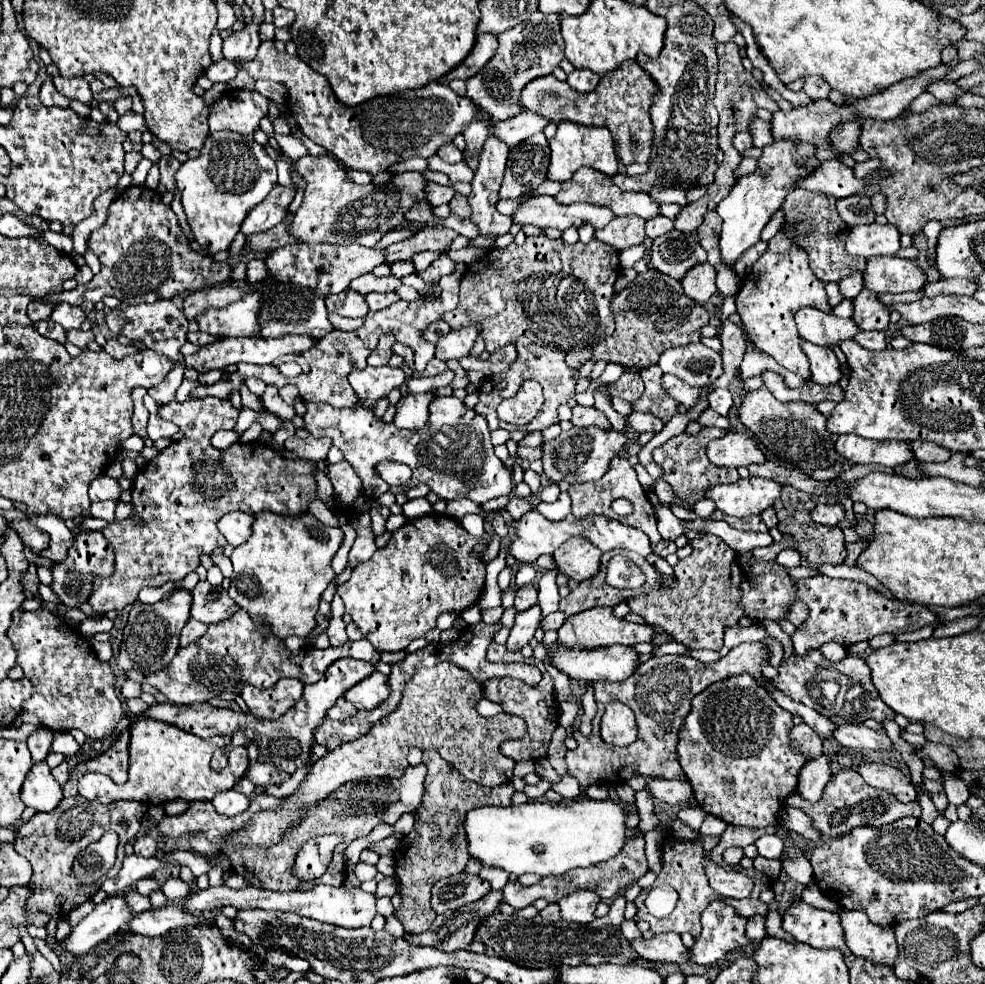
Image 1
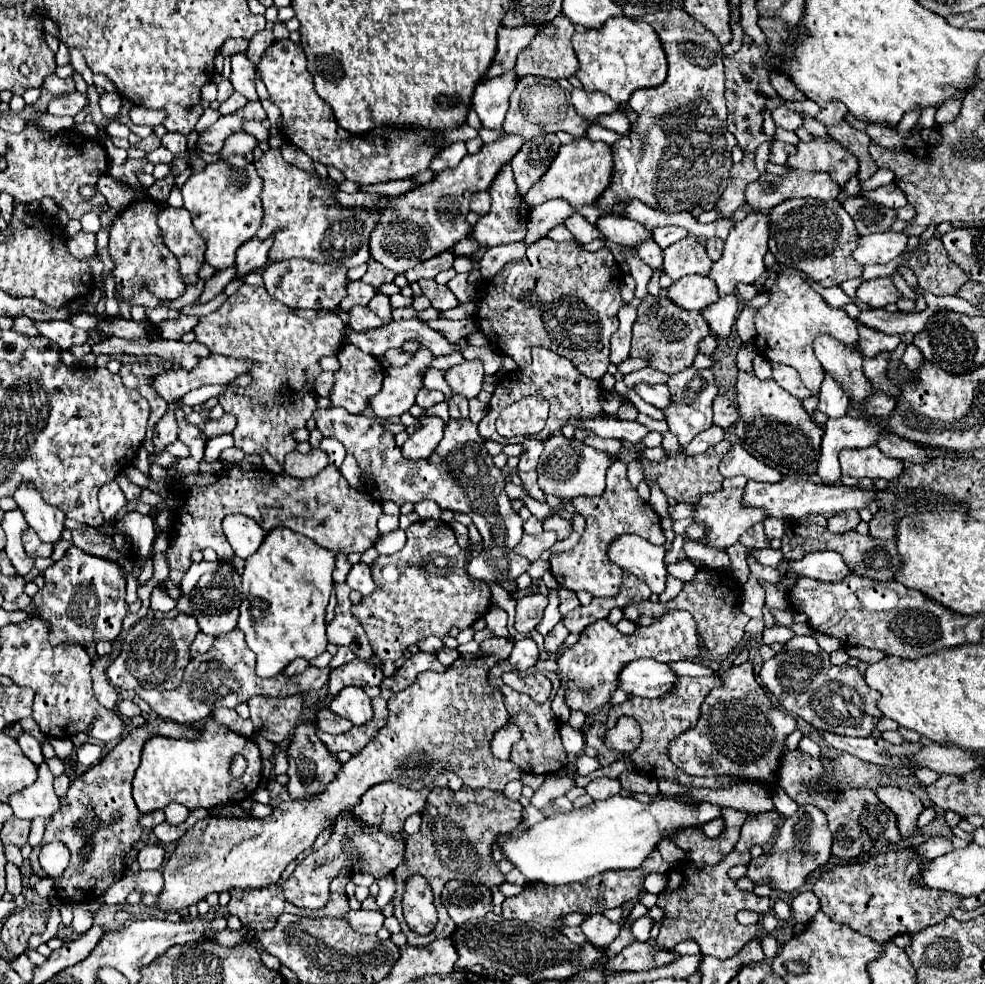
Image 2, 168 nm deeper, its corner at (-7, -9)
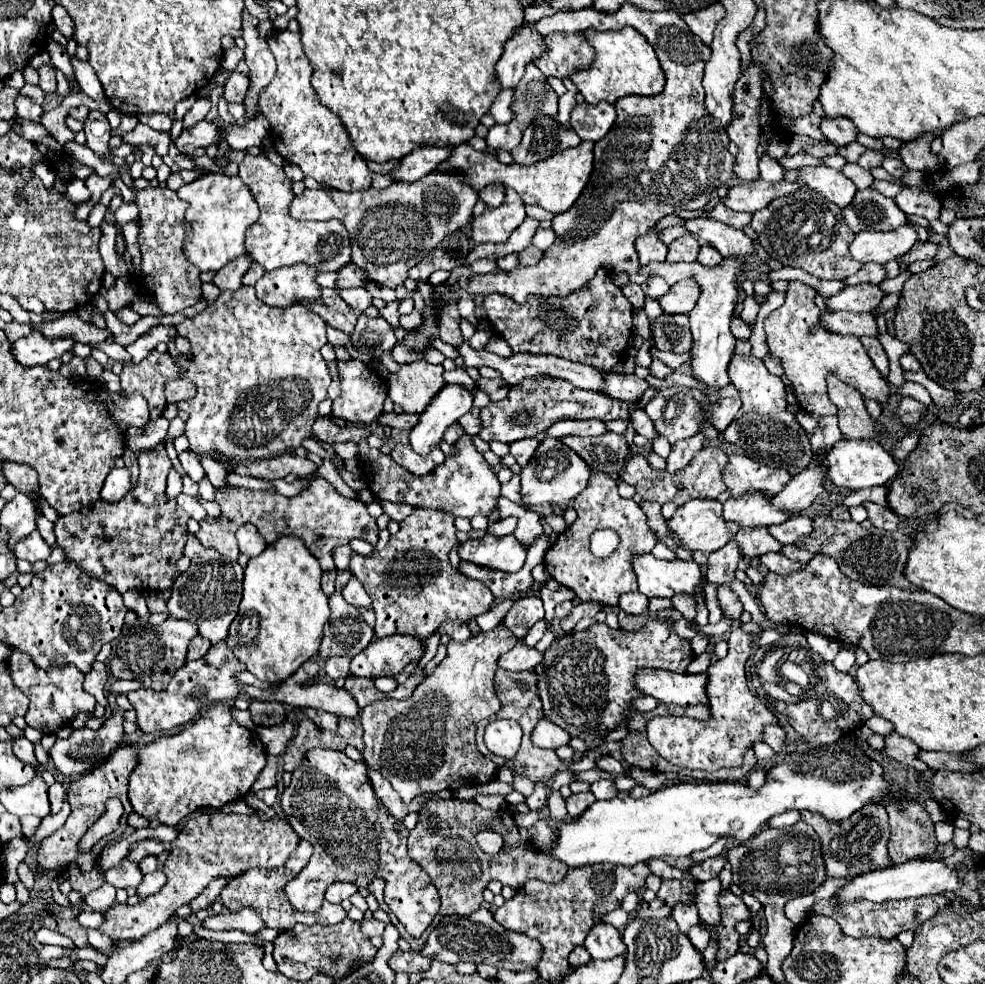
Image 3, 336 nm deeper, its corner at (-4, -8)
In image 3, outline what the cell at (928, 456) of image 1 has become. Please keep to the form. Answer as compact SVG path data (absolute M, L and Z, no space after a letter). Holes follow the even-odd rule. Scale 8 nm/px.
M828 377L828 395L838 407L838 427L844 439L876 439L880 435L880 425L870 419L864 401L854 387L840 383L836 377Z

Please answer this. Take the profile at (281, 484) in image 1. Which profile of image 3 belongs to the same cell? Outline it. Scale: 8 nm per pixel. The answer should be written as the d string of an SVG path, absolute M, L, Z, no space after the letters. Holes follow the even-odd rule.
M322 477L314 479L312 485L298 497L284 497L276 491L250 491L242 487L226 487L224 491L216 493L216 501L222 507L222 515L218 519L206 517L200 523L200 531L196 533L196 537L204 547L212 547L230 559L238 559L238 545L234 533L240 525L246 523L256 525L268 545L272 545L282 535L300 537L308 551L318 559L324 573L336 569L332 561L334 547L348 545L350 539L364 539L372 545L376 545L378 541L376 519L368 515L366 505L362 501L352 501L338 495L336 489Z

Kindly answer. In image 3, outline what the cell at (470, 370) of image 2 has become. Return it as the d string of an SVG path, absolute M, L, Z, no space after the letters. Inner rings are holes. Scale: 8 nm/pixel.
M444 385L428 409L418 417L408 441L418 455L428 455L434 445L440 445L446 429L456 423L472 407L472 391L460 385Z

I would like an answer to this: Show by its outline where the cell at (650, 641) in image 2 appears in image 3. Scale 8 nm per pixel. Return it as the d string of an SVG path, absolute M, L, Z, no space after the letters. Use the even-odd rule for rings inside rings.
M648 621L638 633L628 633L622 629L610 629L606 623L594 623L592 627L566 637L556 637L552 645L544 651L544 659L536 665L534 673L538 677L538 695L542 701L544 717L558 727L562 727L570 737L578 737L596 747L612 729L626 723L634 711L632 701L642 697L634 685L634 675L638 669L668 669L674 673L686 673L686 667L694 659L690 641L680 639L668 621Z

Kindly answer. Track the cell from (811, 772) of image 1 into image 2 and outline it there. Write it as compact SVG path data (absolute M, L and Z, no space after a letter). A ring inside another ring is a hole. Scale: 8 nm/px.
M799 806L799 810L781 826L771 852L749 864L747 876L755 884L769 884L781 892L793 892L801 888L807 874L831 858L831 832L827 828L827 816L817 806Z

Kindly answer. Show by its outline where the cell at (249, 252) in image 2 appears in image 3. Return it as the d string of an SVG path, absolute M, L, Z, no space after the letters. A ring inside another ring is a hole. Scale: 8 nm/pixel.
M242 255L238 257L236 261L230 261L224 269L220 269L220 273L214 275L212 283L220 289L220 291L226 291L226 289L240 289L242 287L242 275L246 273L248 269L248 257Z

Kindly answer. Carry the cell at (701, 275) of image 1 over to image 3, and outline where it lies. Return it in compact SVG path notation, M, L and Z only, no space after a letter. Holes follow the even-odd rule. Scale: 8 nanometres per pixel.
M684 279L684 281L678 281L676 285L672 285L670 291L658 299L658 303L660 303L662 311L668 315L690 313L698 301L698 295L700 295L698 283L692 279Z

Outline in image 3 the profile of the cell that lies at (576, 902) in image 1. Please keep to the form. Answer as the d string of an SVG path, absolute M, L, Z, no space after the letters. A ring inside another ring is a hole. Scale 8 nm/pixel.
M598 923L588 933L584 947L592 955L592 959L614 959L614 957L626 953L626 945L624 945L618 929L608 923Z

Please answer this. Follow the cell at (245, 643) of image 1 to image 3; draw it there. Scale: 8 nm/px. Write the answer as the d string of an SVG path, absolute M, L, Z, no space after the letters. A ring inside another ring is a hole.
M218 641L204 657L186 661L180 669L176 669L172 681L164 691L138 689L128 693L128 699L136 711L138 729L142 733L172 731L174 727L190 723L202 711L208 697L212 697L212 703L226 703L240 693L240 683L234 679L238 671L244 671L244 663L240 663L236 655L226 647L226 641Z

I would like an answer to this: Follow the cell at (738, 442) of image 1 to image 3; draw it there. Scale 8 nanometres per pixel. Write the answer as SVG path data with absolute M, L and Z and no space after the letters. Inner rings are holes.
M732 455L722 477L732 497L742 497L744 493L754 491L774 497L790 481L790 473L786 469L766 467L744 455Z

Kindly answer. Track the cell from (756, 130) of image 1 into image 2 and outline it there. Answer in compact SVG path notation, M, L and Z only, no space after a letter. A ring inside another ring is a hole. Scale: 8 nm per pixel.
M773 140L771 142L771 154L769 154L769 160L773 164L785 164L787 162L787 156L795 152L795 146L791 144L785 144L785 142L779 142L779 140Z

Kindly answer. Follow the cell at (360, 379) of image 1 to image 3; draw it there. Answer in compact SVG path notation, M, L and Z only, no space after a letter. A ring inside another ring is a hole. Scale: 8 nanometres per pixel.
M425 360L400 365L400 371L388 377L388 395L406 413L420 415L444 387L442 373L442 365L430 365Z

